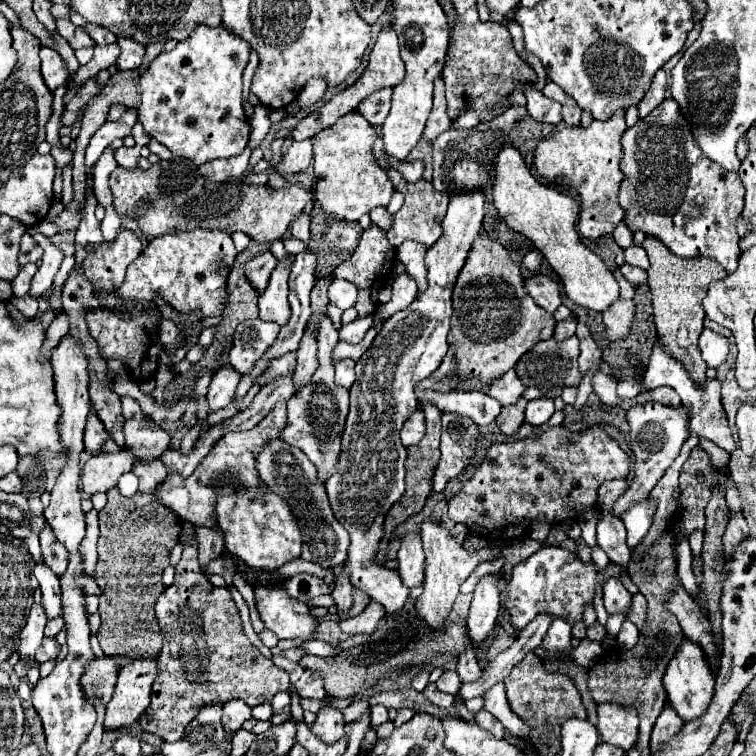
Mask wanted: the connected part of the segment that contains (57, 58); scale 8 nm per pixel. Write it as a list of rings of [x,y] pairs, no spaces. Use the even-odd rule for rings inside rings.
[[[44,46],[40,50],[40,60],[42,60],[42,76],[50,90],[56,90],[58,86],[64,86],[68,82],[70,74],[66,68],[66,62],[62,60],[62,56],[56,50]]]

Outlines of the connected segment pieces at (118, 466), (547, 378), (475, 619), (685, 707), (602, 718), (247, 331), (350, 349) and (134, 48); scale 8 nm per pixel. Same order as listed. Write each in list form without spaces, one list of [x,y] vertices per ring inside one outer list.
[[[120,450],[116,454],[104,454],[104,456],[92,456],[80,474],[82,490],[92,496],[98,492],[108,492],[118,484],[118,478],[126,472],[130,472],[134,466],[132,456],[128,452]]]
[[[570,336],[562,342],[556,342],[554,338],[538,342],[530,352],[526,352],[518,364],[516,372],[520,380],[526,386],[524,398],[534,400],[534,398],[558,398],[566,386],[580,384],[582,374],[578,372],[578,354],[580,354],[580,342],[576,336]]]
[[[498,574],[484,576],[476,590],[474,600],[470,604],[470,616],[468,616],[468,636],[470,640],[482,648],[496,624],[496,616],[500,610],[500,598],[498,598]]]
[[[688,638],[680,646],[680,652],[668,664],[668,670],[664,674],[664,688],[668,694],[670,706],[682,716],[684,722],[696,720],[708,710],[708,704],[714,696],[714,676],[712,676],[712,670],[708,666],[708,660],[706,660],[702,648],[696,646],[694,642],[690,642]]]
[[[598,704],[598,732],[606,744],[630,750],[638,738],[638,712],[632,706]]]
[[[260,318],[240,322],[234,332],[234,346],[228,354],[230,364],[240,374],[248,374],[264,356],[264,352],[274,344],[278,332],[280,326],[276,322],[264,322]]]
[[[382,322],[372,326],[368,330],[368,334],[364,336],[364,340],[358,342],[356,346],[352,346],[348,342],[338,342],[338,346],[334,348],[334,360],[340,360],[340,358],[354,358],[354,360],[358,360],[366,352],[366,348],[372,344],[372,340],[380,334],[380,330],[382,330]]]
[[[118,36],[116,44],[120,46],[120,56],[118,56],[118,68],[120,70],[134,70],[140,66],[142,56],[144,56],[144,46],[138,44],[134,38]]]

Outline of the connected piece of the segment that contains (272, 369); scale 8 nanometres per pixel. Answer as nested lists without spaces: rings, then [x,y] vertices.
[[[296,352],[284,354],[284,356],[280,356],[280,358],[272,358],[272,360],[270,360],[270,366],[254,380],[254,384],[266,386],[266,384],[270,384],[276,376],[290,376],[290,374],[294,372],[294,366],[296,366]]]

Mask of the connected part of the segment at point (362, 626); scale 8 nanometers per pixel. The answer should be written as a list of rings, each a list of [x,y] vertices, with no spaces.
[[[372,600],[362,614],[344,620],[344,634],[348,634],[348,636],[372,634],[376,630],[376,626],[378,626],[382,616],[384,616],[384,606]]]

